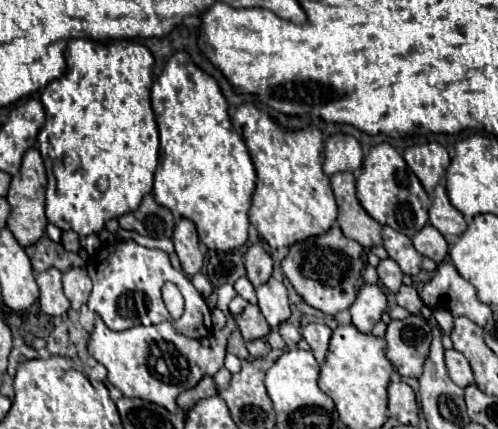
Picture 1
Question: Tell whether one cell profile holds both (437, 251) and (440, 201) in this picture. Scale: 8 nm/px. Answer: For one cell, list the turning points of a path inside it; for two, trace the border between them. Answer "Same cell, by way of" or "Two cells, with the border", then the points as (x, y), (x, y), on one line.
Two cells, with the border (429, 223), (432, 226), (434, 226), (436, 230), (439, 230), (440, 234), (442, 234), (442, 236), (445, 236), (445, 239), (449, 241)

